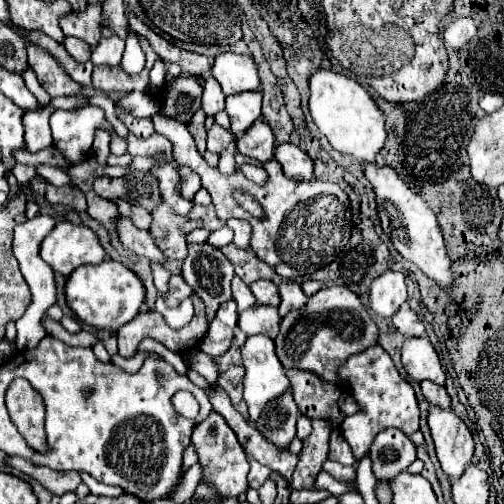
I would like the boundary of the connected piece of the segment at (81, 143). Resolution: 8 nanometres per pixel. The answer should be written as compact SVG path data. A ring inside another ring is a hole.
M86 106L76 112L56 110L50 118L50 128L56 150L70 164L78 164L90 156L96 130L112 132L112 124L98 106Z

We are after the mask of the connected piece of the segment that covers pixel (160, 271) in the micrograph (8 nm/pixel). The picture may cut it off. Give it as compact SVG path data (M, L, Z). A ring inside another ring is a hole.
M150 264L152 268L152 276L154 276L154 286L164 292L166 290L166 284L168 284L168 278L170 278L170 272L166 268L160 268L158 264Z

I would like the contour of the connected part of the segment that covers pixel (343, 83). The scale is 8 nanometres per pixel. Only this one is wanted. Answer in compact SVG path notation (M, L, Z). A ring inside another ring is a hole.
M318 68L310 74L310 114L318 130L328 138L334 150L342 154L350 154L358 160L374 160L378 150L384 146L386 130L384 130L384 116L374 104L372 96L352 78Z

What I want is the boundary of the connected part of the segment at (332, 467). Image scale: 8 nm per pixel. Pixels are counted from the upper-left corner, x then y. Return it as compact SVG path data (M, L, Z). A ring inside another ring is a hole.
M326 460L322 468L324 468L330 476L334 476L338 482L342 482L342 484L350 484L350 486L354 486L354 490L358 490L358 486L356 486L356 472L354 472L354 466L342 466L342 464L338 464L338 462L330 462L330 460Z

